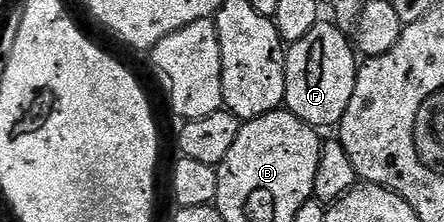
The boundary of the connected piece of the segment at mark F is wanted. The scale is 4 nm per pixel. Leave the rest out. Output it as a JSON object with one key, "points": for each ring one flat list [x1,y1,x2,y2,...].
{"points":[[319,20,304,40,287,49,285,109,309,126,337,127,348,108,348,100,352,100,359,65,351,39,333,21]]}

